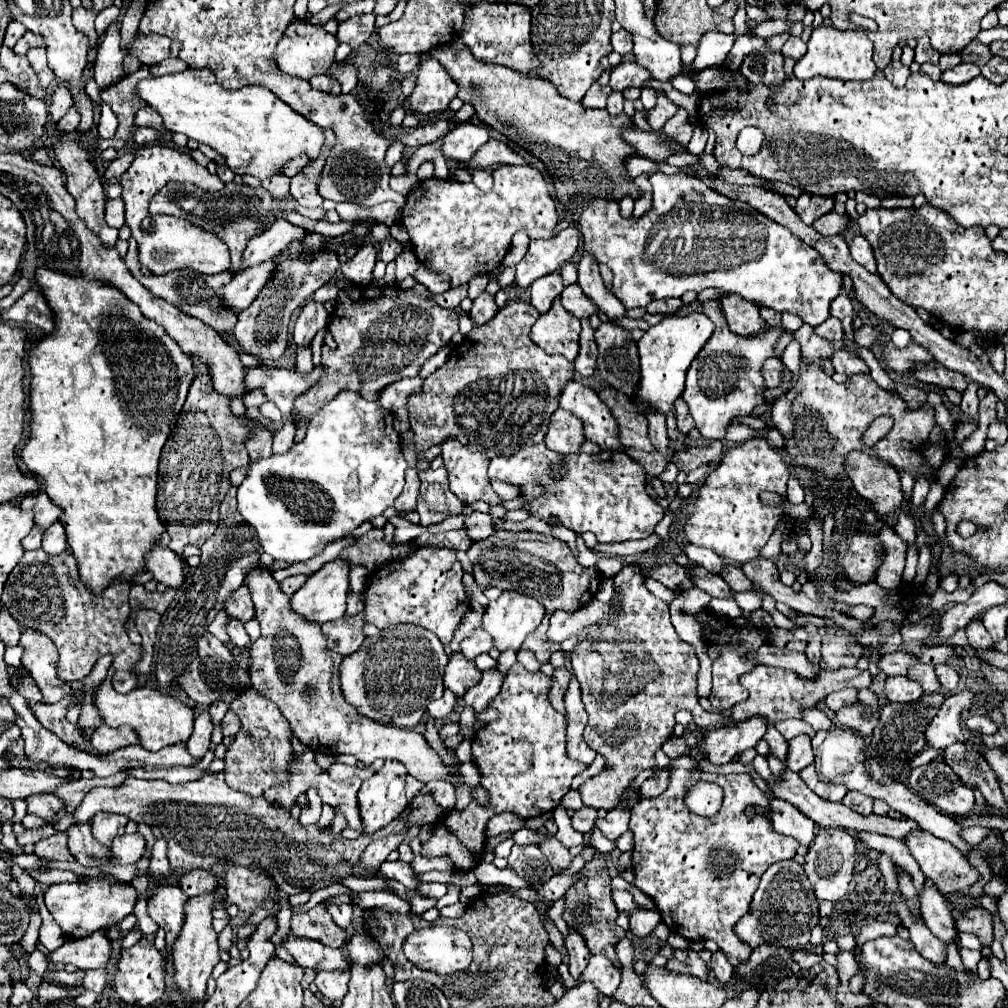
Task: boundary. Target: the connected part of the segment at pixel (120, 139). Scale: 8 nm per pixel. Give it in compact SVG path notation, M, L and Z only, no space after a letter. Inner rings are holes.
M140 66L134 74L128 74L124 78L120 78L116 84L110 84L108 88L100 90L100 98L102 102L108 102L112 112L118 116L118 130L112 138L102 138L102 136L94 136L96 138L96 146L94 150L106 150L106 148L116 148L122 150L124 144L128 142L128 138L132 136L136 124L134 124L134 116L140 108L144 108L146 104L142 104L142 100L138 100L138 96L134 96L134 86L144 80L144 78L152 78L150 66Z

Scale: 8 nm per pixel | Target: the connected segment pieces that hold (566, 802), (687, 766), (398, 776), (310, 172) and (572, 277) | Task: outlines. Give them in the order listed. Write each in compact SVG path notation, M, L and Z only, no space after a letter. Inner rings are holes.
M570 789L569 792L563 797L561 805L577 811L582 808L584 804L581 800L580 792L578 790Z
M680 756L668 766L668 774L668 788L658 798L650 798L646 804L632 808L634 884L656 902L664 924L674 934L688 940L710 938L726 952L726 956L746 960L752 954L752 948L738 940L734 924L750 910L750 900L762 872L782 858L792 858L798 842L774 832L766 814L752 820L744 816L748 804L762 808L770 804L750 774L720 776L706 772L706 776L702 776L702 780L716 782L724 788L722 808L712 818L696 816L682 804L686 784L698 782L698 762L690 756Z
M386 760L358 790L358 806L366 834L390 824L406 804L406 768L394 760Z
M326 130L326 146L322 148L322 154L316 162L308 164L302 172L298 172L294 178L292 178L292 184L290 184L290 194L292 198L298 200L300 206L308 206L308 208L318 208L322 206L322 196L318 194L318 180L320 180L320 174L322 174L322 168L324 168L324 162L330 154L330 150L334 148L336 144L336 136L334 132Z
M570 260L570 264L562 264L560 276L562 276L562 280L564 280L566 286L576 282L576 270L578 270L578 266L576 266L576 262L572 262L572 260Z

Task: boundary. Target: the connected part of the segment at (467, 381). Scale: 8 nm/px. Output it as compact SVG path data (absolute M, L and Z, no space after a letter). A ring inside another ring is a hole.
M526 302L506 304L504 308L498 310L498 314L488 324L474 326L470 334L464 338L464 346L452 352L448 362L424 380L422 392L410 396L406 408L410 416L410 430L414 432L418 464L406 470L404 490L394 502L398 512L408 512L416 508L418 484L420 484L418 470L430 466L424 460L424 452L436 444L446 442L448 438L456 438L464 446L480 450L486 458L514 454L520 452L522 448L530 448L532 444L540 444L544 440L550 414L558 408L558 396L564 384L572 378L574 364L560 354L552 354L552 356L544 354L544 350L530 340L530 328L538 320L538 316L540 316L538 310Z

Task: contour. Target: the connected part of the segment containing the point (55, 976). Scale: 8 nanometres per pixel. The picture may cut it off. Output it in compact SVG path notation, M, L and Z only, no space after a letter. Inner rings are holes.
M65 970L51 971L49 975L53 981L62 985L80 986L83 984L84 971L77 970L73 973L68 973Z

